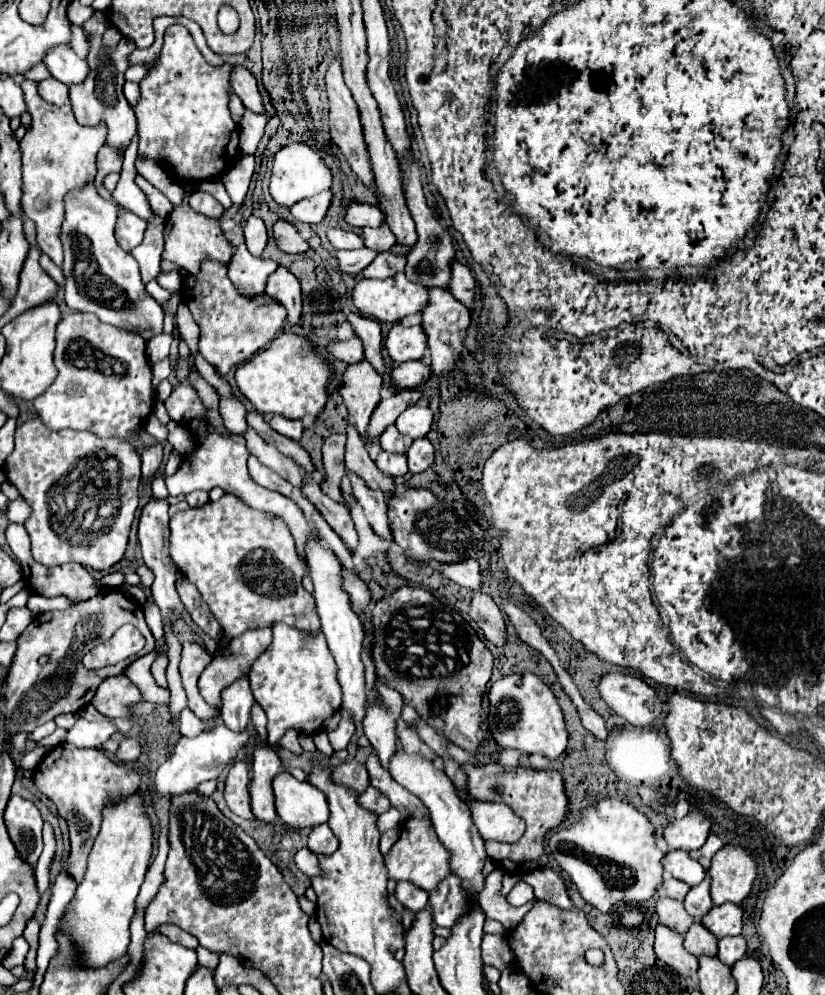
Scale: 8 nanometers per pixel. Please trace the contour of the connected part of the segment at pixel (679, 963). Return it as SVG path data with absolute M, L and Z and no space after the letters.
M662 924L656 926L654 952L658 960L662 960L666 966L670 966L680 976L694 976L698 970L698 958L684 950L682 936Z

